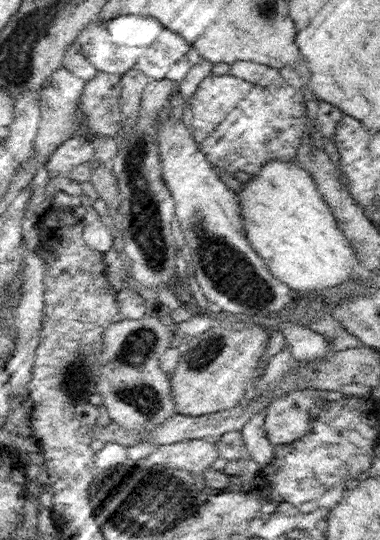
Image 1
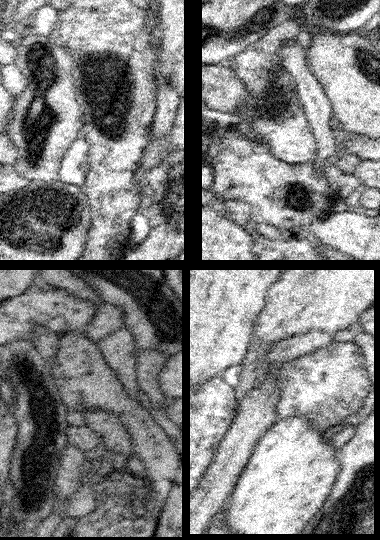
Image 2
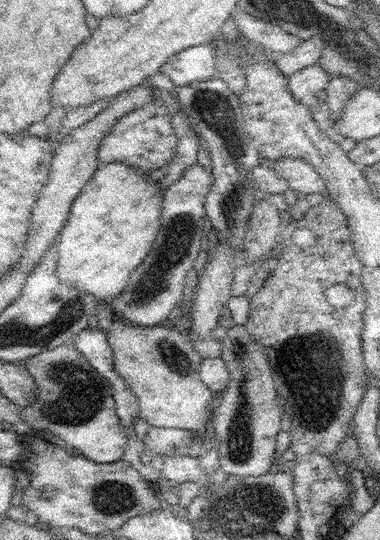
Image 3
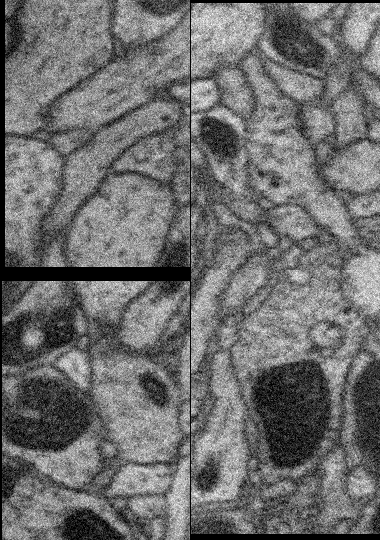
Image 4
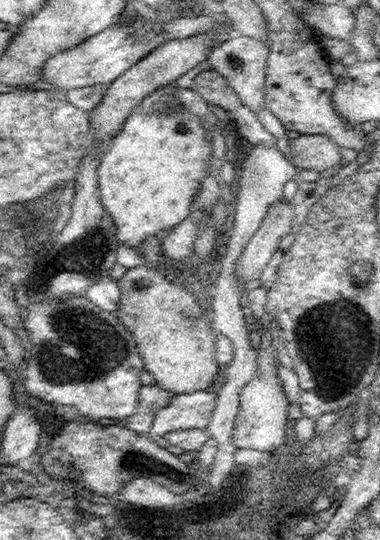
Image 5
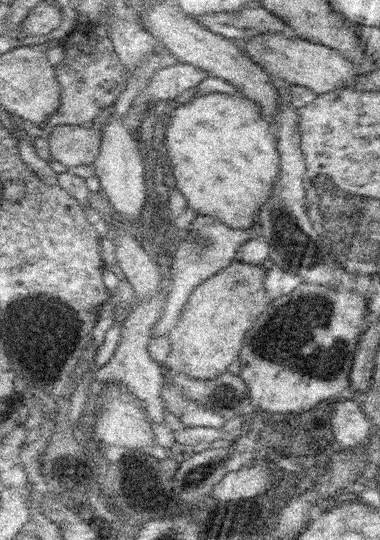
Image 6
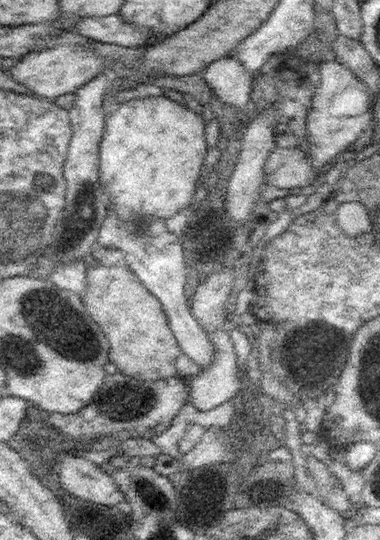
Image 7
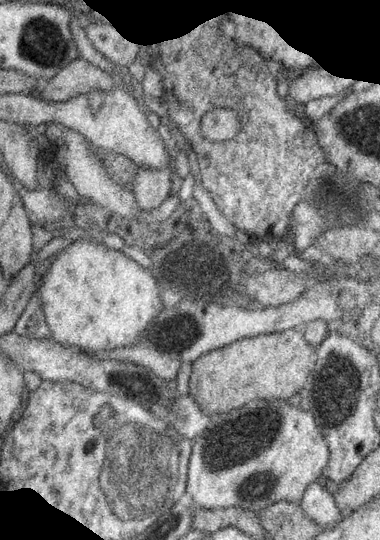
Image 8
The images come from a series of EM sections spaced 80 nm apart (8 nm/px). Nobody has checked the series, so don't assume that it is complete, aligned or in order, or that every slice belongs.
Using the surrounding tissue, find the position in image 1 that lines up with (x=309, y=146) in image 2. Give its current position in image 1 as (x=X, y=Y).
(x=271, y=426)

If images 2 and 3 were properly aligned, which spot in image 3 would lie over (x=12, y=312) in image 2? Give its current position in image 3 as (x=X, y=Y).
(x=201, y=58)

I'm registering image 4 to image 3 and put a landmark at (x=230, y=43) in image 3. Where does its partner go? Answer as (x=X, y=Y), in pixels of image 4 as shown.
(x=244, y=78)

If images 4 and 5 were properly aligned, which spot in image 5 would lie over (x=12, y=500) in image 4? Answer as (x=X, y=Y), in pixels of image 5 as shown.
(x=56, y=439)

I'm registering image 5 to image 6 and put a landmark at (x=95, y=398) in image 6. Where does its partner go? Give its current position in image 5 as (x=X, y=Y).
(x=283, y=407)

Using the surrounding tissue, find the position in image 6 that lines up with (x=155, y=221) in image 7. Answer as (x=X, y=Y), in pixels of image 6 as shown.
(x=206, y=212)

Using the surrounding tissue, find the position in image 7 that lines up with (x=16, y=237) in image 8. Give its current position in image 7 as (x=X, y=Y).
(x=199, y=54)

